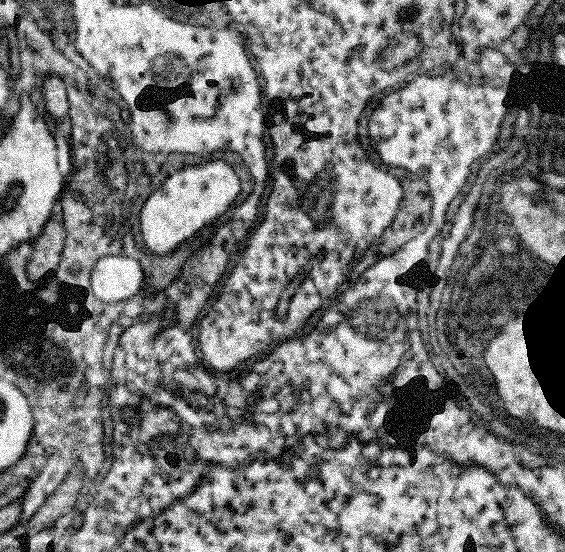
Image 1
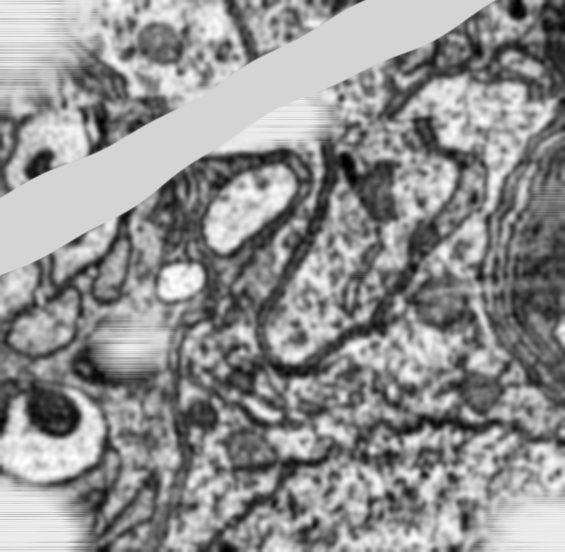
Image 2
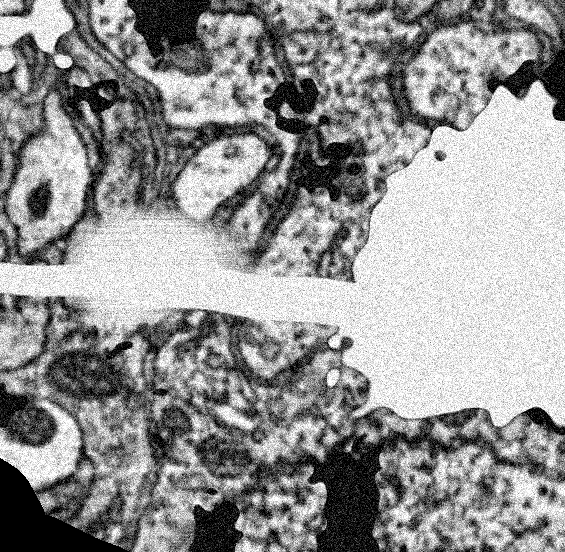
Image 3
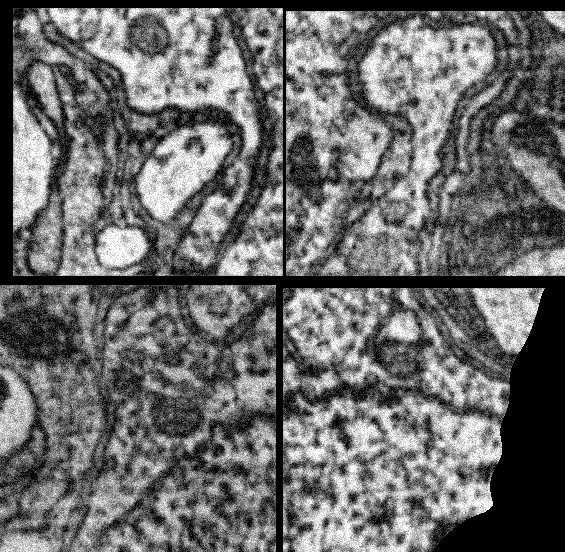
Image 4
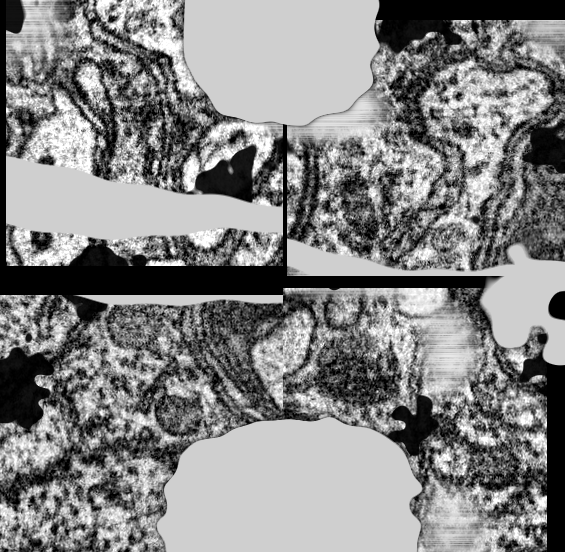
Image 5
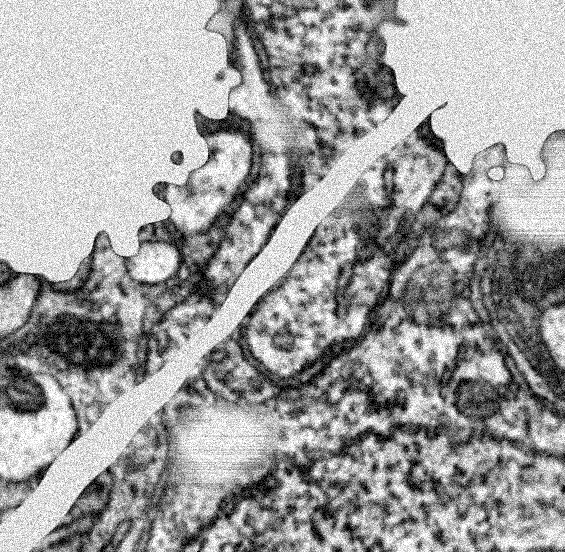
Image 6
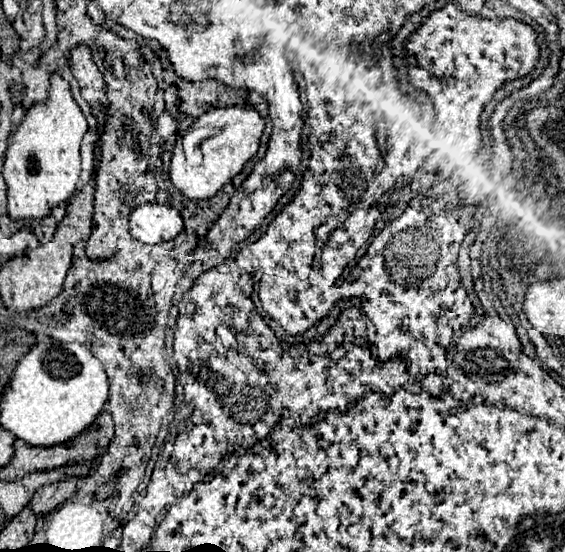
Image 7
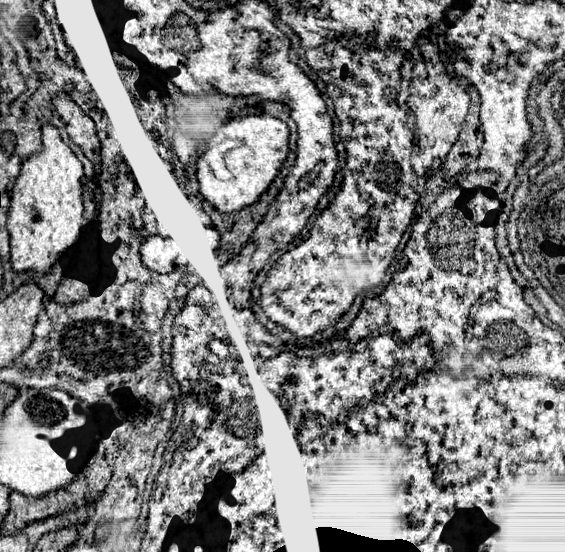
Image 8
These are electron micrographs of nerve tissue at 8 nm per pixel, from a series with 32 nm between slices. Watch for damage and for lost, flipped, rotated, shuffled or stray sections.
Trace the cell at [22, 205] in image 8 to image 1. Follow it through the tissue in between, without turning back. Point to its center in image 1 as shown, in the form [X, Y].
[24, 176]

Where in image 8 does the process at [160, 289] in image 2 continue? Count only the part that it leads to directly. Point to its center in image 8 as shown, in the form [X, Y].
[162, 254]

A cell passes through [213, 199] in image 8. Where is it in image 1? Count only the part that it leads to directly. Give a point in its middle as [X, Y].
[193, 196]

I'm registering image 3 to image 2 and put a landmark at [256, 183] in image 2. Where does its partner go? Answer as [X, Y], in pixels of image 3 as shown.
[226, 151]

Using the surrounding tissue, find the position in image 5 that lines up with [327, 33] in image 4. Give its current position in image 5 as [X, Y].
[381, 66]

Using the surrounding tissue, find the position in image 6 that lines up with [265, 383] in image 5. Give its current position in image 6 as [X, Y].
[555, 358]

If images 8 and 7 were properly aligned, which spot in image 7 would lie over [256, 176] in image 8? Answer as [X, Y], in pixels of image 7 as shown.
[224, 168]

